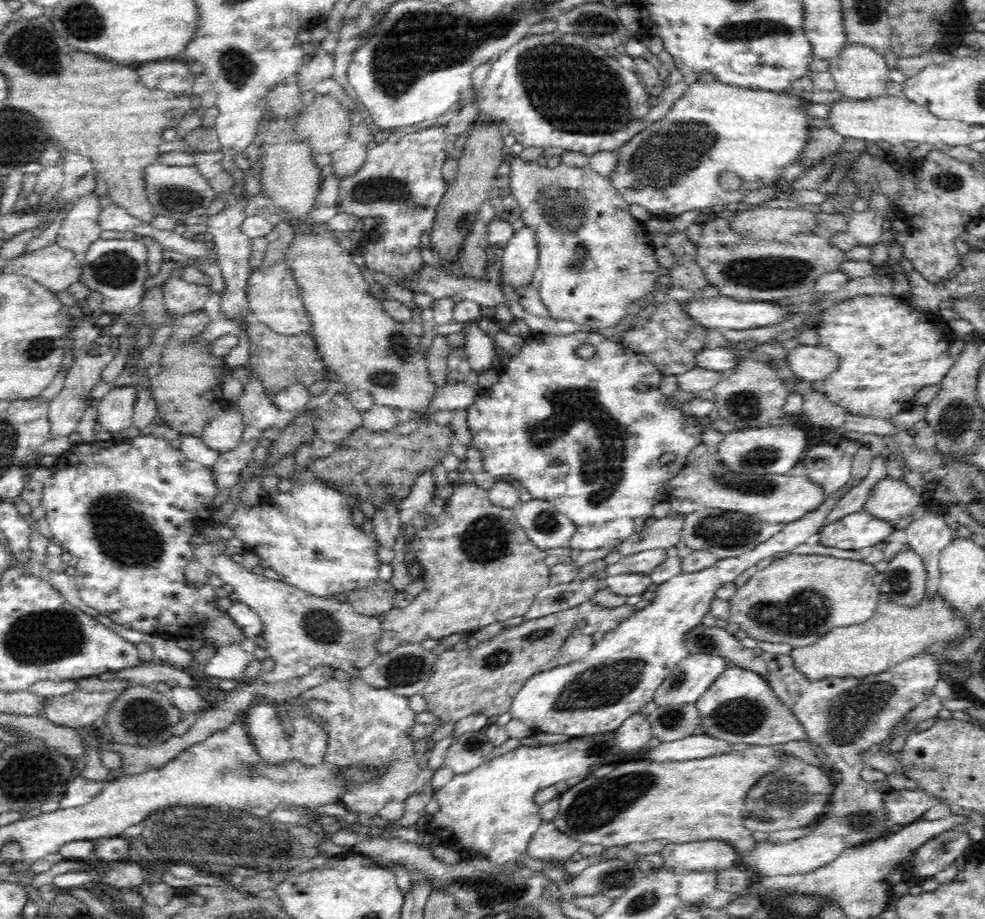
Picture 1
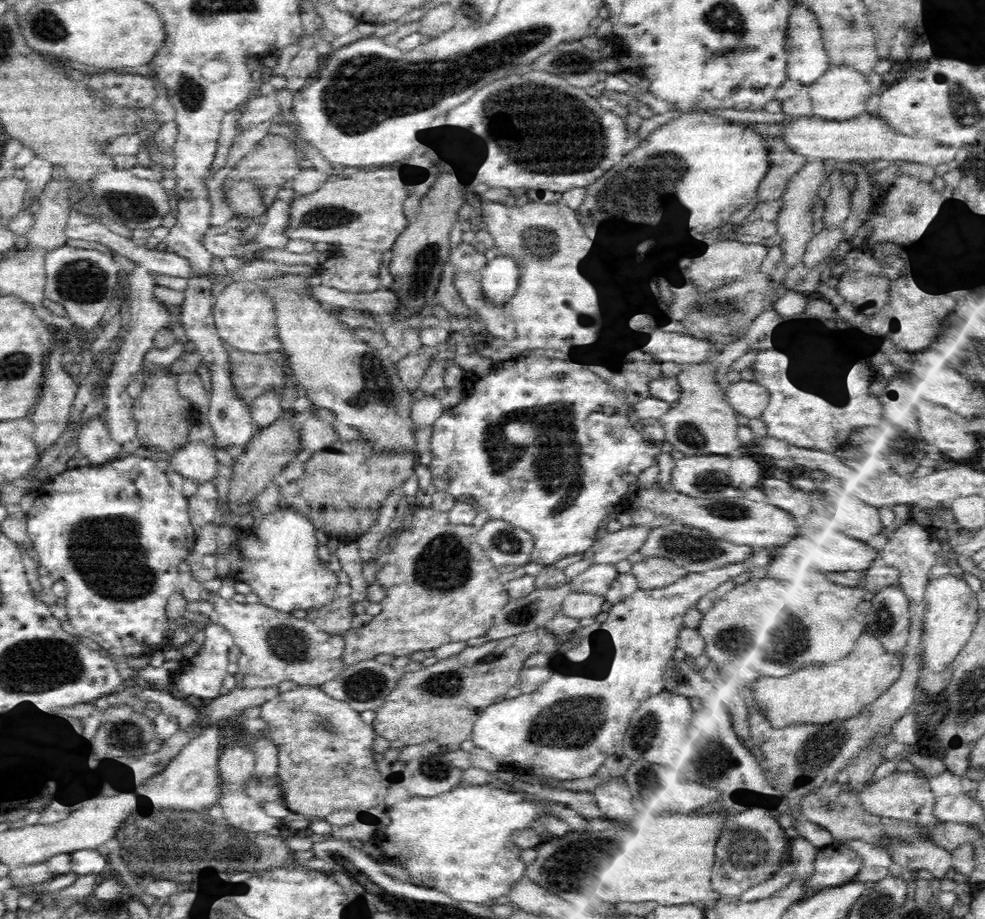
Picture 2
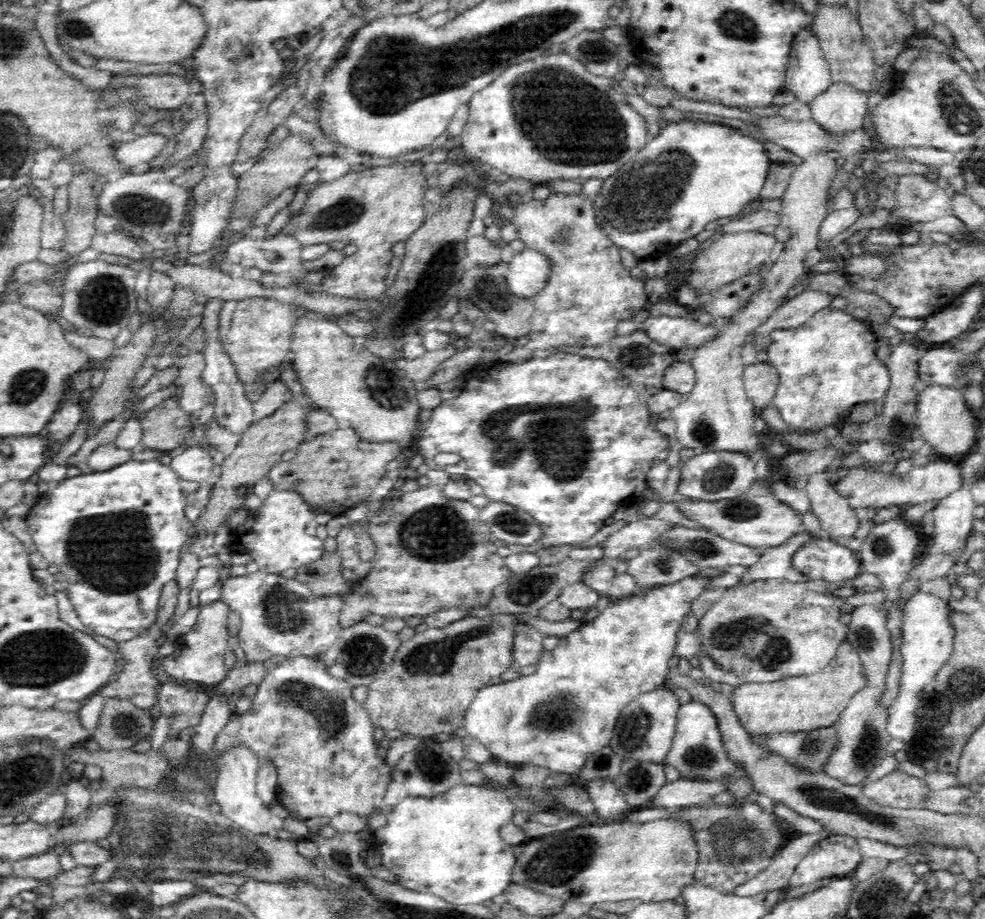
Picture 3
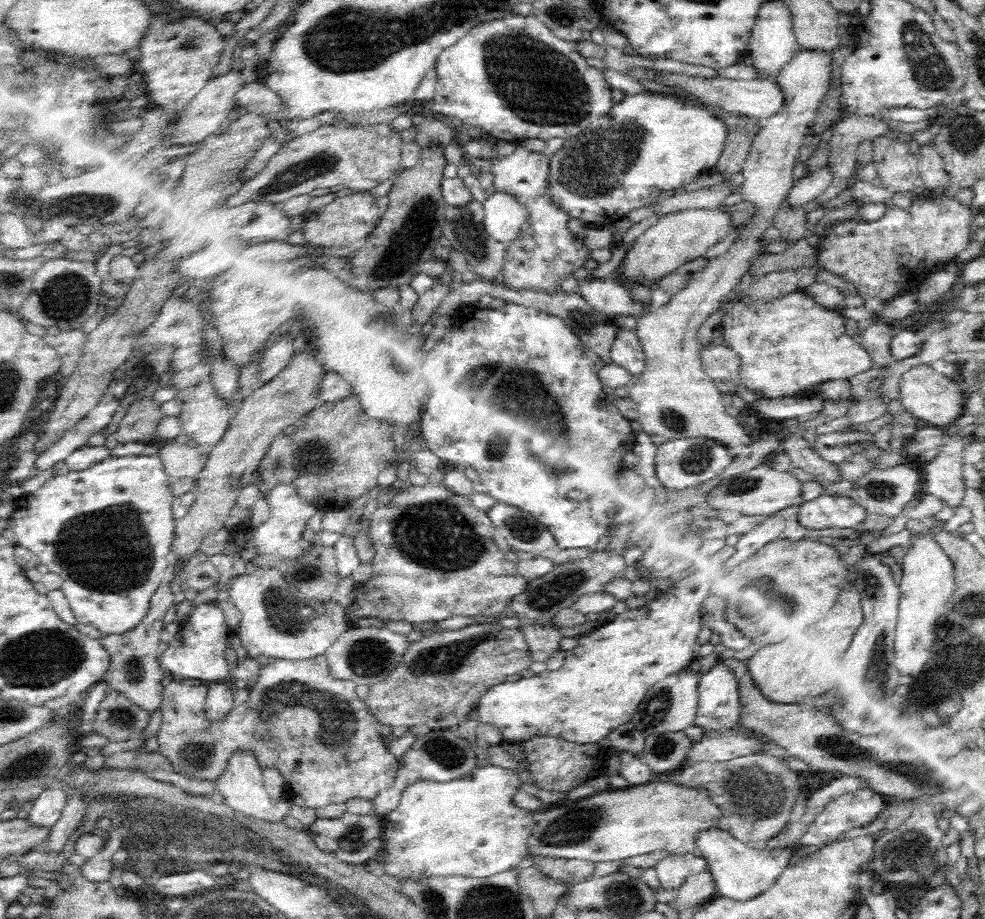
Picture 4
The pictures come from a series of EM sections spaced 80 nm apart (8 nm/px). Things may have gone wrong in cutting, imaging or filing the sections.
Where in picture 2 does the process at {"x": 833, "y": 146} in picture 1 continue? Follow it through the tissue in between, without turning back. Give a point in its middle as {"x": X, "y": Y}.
{"x": 783, "y": 164}

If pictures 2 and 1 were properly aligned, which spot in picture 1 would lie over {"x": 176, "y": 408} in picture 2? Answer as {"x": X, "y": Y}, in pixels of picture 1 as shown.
{"x": 202, "y": 389}

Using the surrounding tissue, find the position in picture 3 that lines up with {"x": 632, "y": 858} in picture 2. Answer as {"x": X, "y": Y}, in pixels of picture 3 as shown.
{"x": 617, "y": 861}

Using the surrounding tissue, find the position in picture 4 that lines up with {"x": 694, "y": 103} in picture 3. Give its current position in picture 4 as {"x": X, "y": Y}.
{"x": 656, "y": 69}

